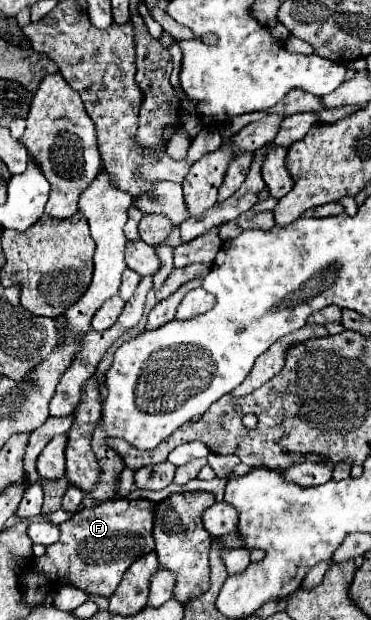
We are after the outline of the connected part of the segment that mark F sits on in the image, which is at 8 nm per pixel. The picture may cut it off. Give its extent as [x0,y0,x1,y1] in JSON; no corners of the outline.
[35,499,157,597]

